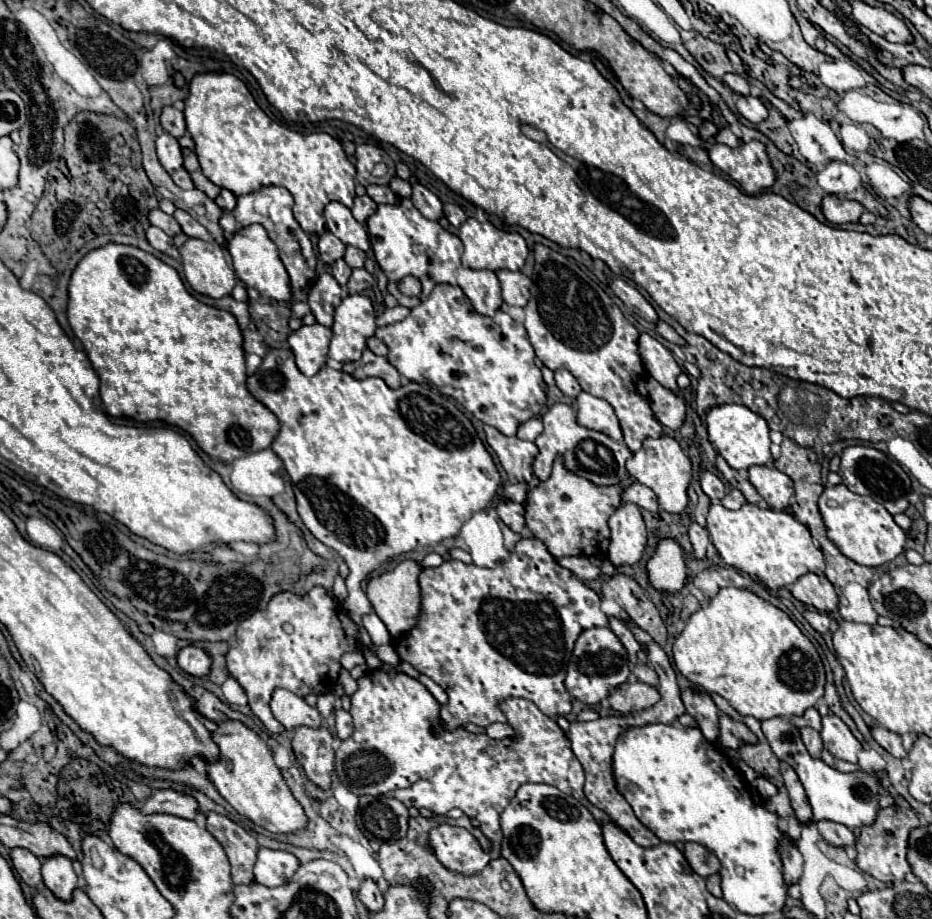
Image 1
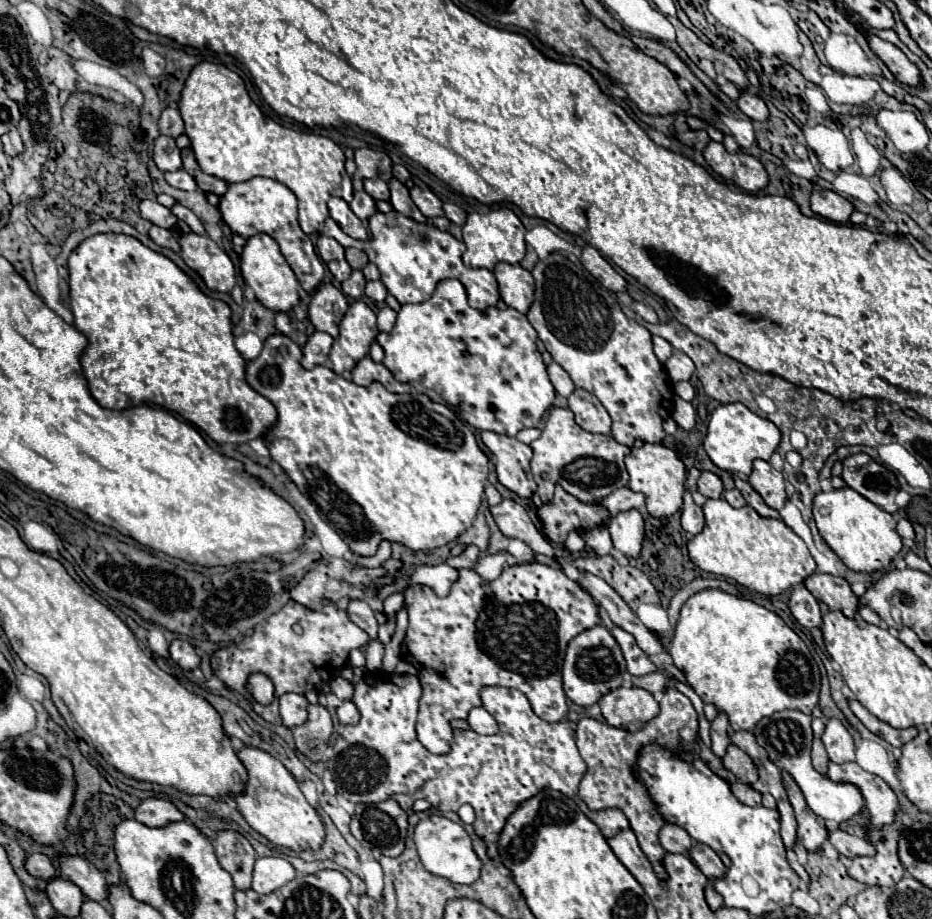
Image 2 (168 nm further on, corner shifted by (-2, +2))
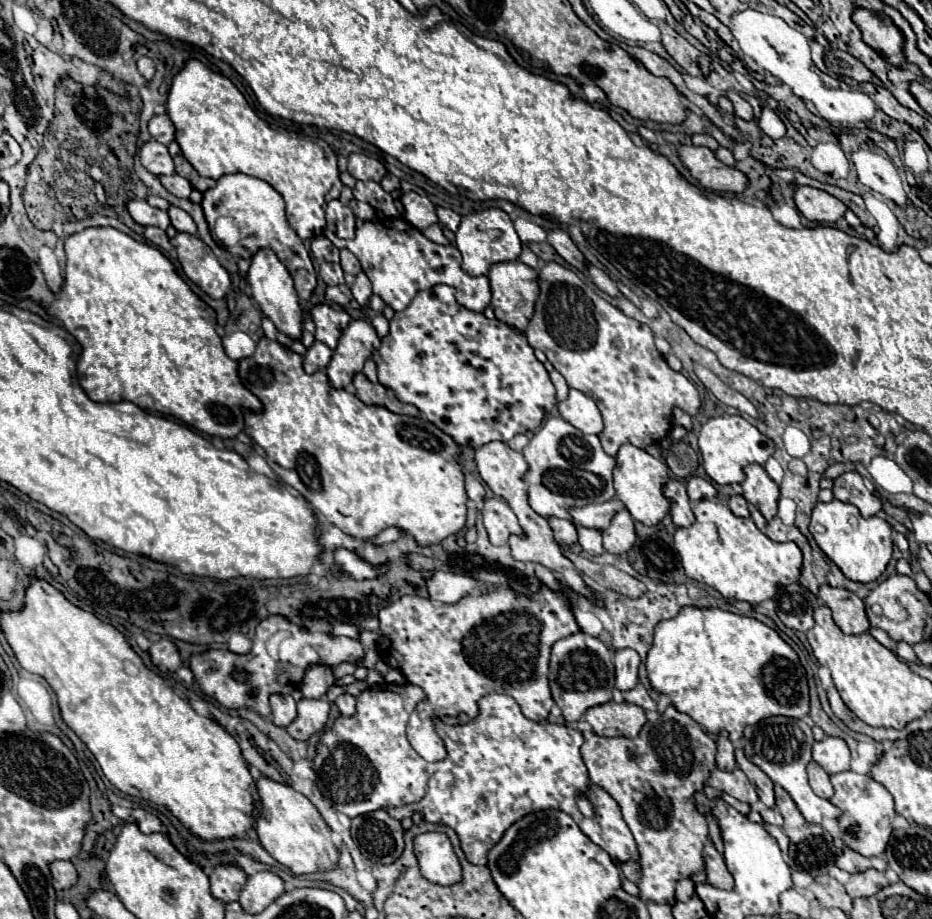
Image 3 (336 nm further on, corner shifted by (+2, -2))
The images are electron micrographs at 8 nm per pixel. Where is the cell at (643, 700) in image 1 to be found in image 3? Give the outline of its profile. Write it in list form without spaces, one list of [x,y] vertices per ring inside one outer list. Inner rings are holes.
[[[613,701],[591,707],[585,713],[585,719],[593,727],[593,733],[601,737],[637,737],[641,727],[647,723],[645,711],[641,707]]]

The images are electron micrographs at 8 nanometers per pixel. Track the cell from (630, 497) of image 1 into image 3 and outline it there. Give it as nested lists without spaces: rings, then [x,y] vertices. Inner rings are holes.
[[[605,501],[599,505],[585,505],[585,507],[577,507],[573,511],[569,511],[571,515],[571,523],[577,527],[589,527],[589,529],[597,529],[603,531],[605,527],[609,527],[611,517],[615,515],[615,511],[623,509],[621,501]]]

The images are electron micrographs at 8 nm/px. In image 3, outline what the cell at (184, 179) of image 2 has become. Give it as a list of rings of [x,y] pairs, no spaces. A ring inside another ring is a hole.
[[[159,175],[159,181],[175,197],[189,197],[189,193],[191,193],[189,181],[183,179],[183,177],[179,177],[179,175],[169,175],[169,177],[167,175]]]

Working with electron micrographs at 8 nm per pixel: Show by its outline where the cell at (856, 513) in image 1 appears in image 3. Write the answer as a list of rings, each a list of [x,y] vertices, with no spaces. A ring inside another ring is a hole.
[[[833,499],[831,503],[817,503],[811,515],[809,531],[821,551],[841,569],[841,573],[851,581],[869,583],[875,581],[887,567],[893,541],[891,541],[891,527],[885,519],[873,515],[863,519],[857,507]]]

